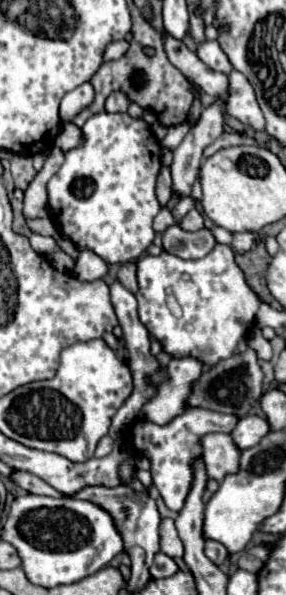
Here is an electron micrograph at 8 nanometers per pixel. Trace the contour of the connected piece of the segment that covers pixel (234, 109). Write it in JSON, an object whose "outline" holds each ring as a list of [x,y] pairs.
{"outline":[[[229,77],[227,115],[253,127],[255,131],[265,131],[265,117],[255,99],[253,87],[245,77]]]}

